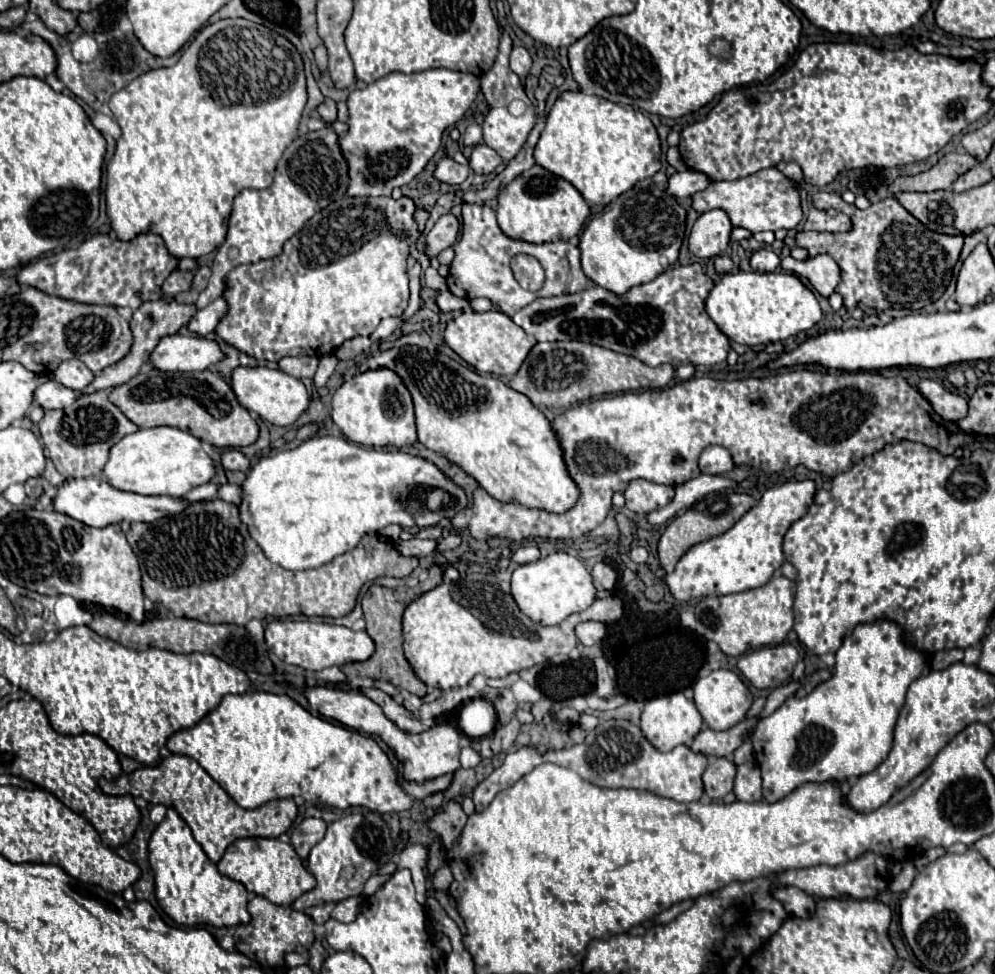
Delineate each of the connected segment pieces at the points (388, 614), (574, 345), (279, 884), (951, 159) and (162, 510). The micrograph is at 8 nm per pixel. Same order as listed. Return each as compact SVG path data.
M433 565L429 569L429 577L419 583L419 587L413 591L395 591L395 589L387 589L387 587L379 587L379 585L371 585L363 597L363 617L367 621L367 633L369 637L373 637L373 643L375 643L375 653L371 655L369 661L361 663L357 669L359 669L359 675L361 677L371 677L371 679L385 679L389 683L393 683L395 687L399 689L405 689L417 697L425 697L427 695L427 685L413 673L411 665L407 663L405 655L403 655L403 637L401 637L401 617L403 617L403 611L405 607L421 593L433 589L435 585L441 583L441 575L443 575L443 567L437 567Z
M555 341L555 343L537 343L521 369L509 383L515 391L527 395L533 405L567 409L589 397L599 397L605 393L637 391L637 389L661 389L669 385L675 377L673 365L649 367L639 359L611 349L583 343L583 341Z
M237 839L227 847L225 855L217 863L217 869L221 875L243 883L247 891L281 907L289 907L297 897L315 885L315 877L305 869L295 849L281 839Z
M953 151L947 153L939 159L935 167L931 167L925 173L913 175L913 177L897 177L893 183L893 193L901 191L921 191L921 193L931 193L931 191L947 191L951 189L953 181L973 169L977 165L977 159L967 155L965 151Z
M67 479L65 483L61 483L57 487L55 499L53 499L53 507L59 513L65 513L89 527L107 527L111 523L121 523L121 521L157 521L161 517L179 513L181 509L185 509L189 503L183 499L175 499L175 497L145 497L145 495L137 495L137 493L127 493L127 491L119 491L113 489L105 479Z

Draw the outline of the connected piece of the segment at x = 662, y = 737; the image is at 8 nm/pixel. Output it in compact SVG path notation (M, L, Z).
M681 691L651 699L645 703L641 713L641 731L645 733L647 741L659 751L671 751L677 745L689 745L693 737L701 731L703 719L693 701L689 701Z

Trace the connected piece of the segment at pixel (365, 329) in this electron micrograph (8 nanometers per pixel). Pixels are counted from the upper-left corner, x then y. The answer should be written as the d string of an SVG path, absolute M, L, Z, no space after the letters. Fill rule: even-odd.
M343 197L333 201L285 243L281 255L229 271L223 281L227 313L215 329L217 337L257 361L279 361L287 355L321 357L341 347L347 339L371 335L381 319L401 315L407 307L405 259L411 241L419 239L413 211L415 203L409 197L401 197L399 201L391 197Z

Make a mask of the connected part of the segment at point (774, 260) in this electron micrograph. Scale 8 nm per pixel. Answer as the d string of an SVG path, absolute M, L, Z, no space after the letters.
M759 249L751 255L751 269L753 271L775 271L779 265L779 255L773 249Z

